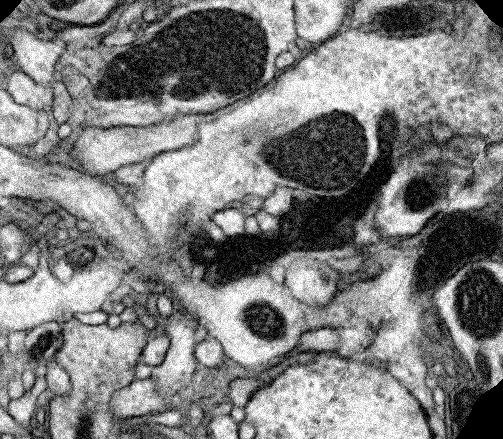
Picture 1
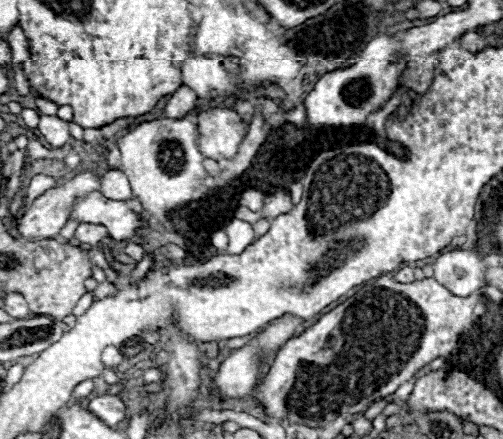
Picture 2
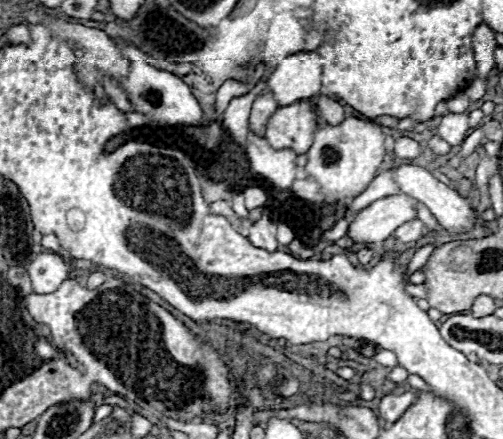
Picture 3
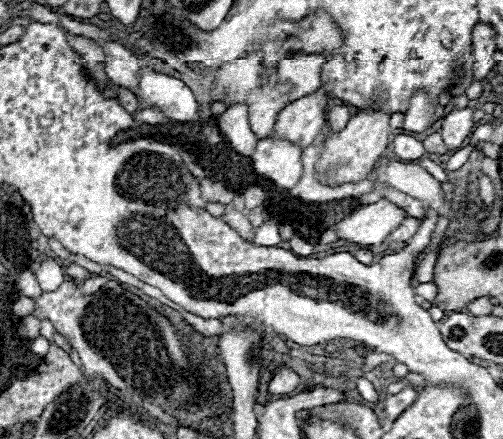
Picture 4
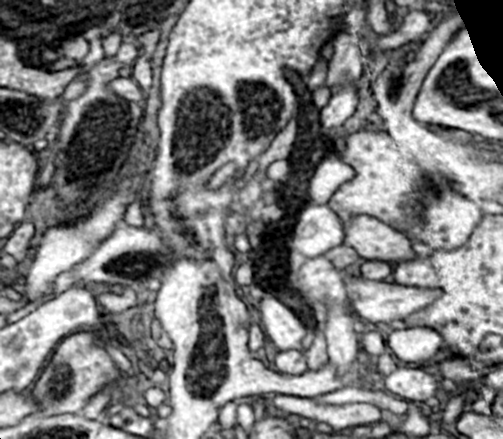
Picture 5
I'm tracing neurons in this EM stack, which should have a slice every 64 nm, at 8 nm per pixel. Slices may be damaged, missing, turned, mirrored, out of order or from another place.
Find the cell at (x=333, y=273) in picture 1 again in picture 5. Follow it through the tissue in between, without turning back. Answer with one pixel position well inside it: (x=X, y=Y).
(x=370, y=241)

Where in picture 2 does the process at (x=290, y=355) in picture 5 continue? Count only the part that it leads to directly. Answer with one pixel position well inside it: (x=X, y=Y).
(x=90, y=234)

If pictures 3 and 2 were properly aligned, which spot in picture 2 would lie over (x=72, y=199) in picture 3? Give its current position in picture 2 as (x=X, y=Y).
(x=430, y=199)

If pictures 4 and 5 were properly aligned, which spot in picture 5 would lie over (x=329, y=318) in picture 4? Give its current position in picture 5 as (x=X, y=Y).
(x=185, y=326)

